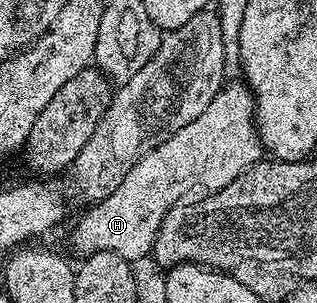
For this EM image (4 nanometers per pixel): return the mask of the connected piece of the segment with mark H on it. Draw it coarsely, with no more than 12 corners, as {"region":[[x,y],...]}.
{"region":[[230,81],[73,226],[78,255],[148,259],[172,206],[262,161]]}

